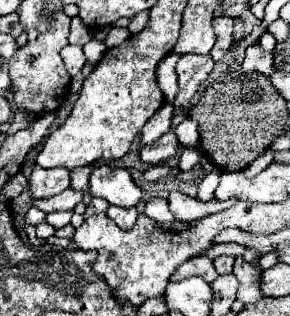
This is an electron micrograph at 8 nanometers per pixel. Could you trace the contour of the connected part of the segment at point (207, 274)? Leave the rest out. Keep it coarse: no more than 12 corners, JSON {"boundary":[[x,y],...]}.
{"boundary":[[189,258],[173,272],[171,282],[201,276],[211,284],[219,274],[213,260]]}

